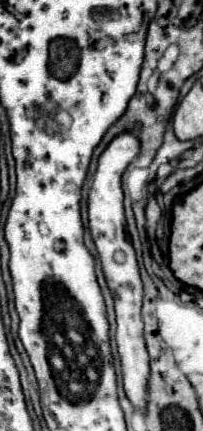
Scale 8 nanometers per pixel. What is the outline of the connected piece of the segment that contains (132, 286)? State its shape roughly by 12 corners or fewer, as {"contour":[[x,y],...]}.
{"contour":[[135,132],[99,156],[89,230],[115,300],[123,388],[145,410],[143,284],[125,234],[121,174]]}

